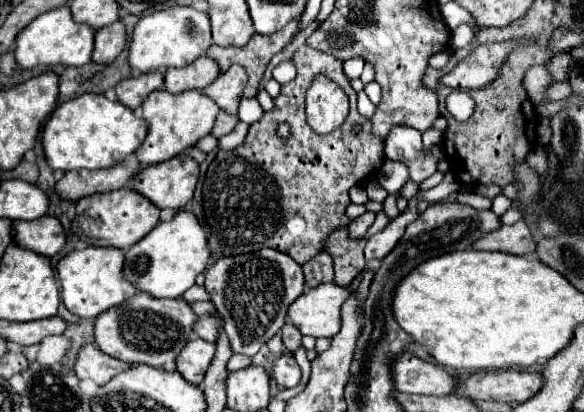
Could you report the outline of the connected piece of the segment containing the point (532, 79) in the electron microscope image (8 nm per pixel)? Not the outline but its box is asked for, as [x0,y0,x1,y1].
[524,65,552,105]

